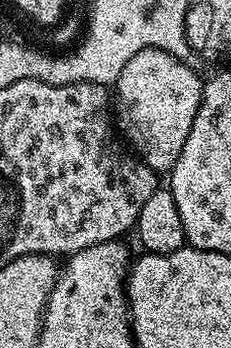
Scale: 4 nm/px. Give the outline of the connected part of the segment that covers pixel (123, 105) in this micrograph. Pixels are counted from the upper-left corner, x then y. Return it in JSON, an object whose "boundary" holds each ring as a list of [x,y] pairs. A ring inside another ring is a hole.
{"boundary":[[[146,48],[130,56],[130,60],[126,60],[126,68],[122,68],[122,76],[118,76],[114,83],[115,125],[123,141],[153,172],[172,171],[178,156],[182,156],[182,144],[186,144],[186,136],[190,136],[190,124],[194,124],[194,116],[200,107],[204,82],[188,65],[187,61],[174,57],[170,52],[158,48]]]}

